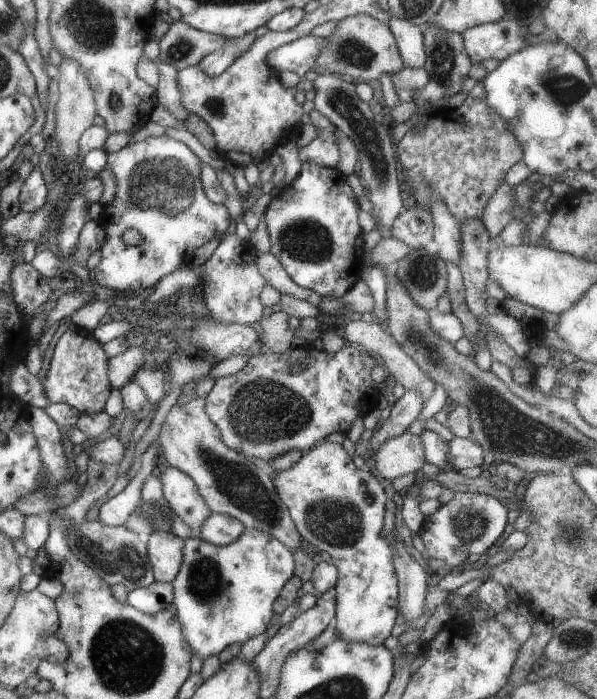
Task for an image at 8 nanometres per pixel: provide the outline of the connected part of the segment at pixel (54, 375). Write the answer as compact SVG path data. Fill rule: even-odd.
M78 327L67 328L53 346L53 354L45 378L40 384L44 396L51 403L65 403L75 407L80 414L103 411L111 386L107 376L108 358L91 333Z

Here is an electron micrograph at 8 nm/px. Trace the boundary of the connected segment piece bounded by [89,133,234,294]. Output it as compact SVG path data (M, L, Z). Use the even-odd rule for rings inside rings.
M165 133L158 137L147 137L143 140L136 141L134 144L126 144L120 150L115 153L109 153L106 156L106 164L103 167L109 168L113 178L115 178L115 192L113 194L113 200L102 205L101 212L101 224L104 230L104 241L99 249L99 254L101 254L99 264L89 270L89 277L91 282L97 282L98 285L105 286L105 288L111 288L115 292L125 292L135 294L138 290L146 289L147 287L154 286L154 284L166 274L169 274L172 270L183 264L190 264L193 252L197 250L202 244L205 244L210 238L213 238L216 234L226 234L230 231L234 222L231 221L228 215L227 209L221 204L213 204L203 192L202 182L200 181L200 172L202 167L202 162L199 161L197 156L185 145L185 143L177 141ZM127 228L135 228L137 232L141 234L141 244L136 246L129 246L123 243L121 235Z

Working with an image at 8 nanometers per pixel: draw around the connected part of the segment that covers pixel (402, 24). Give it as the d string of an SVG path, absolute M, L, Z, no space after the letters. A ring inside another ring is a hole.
M389 14L388 28L392 31L404 66L411 69L421 68L424 65L425 52L420 26Z

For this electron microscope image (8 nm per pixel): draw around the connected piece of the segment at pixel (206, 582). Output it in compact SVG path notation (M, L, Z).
M244 528L229 544L217 546L199 538L184 539L182 561L170 582L172 602L182 635L192 654L204 660L233 642L245 642L266 631L273 601L293 575L292 550L271 535Z

